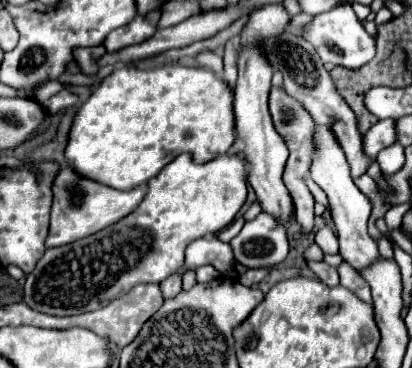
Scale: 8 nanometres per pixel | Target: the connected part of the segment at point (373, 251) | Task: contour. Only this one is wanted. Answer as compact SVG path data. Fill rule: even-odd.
M316 126L316 154L312 160L310 176L326 192L326 196L330 200L332 218L334 218L334 224L338 230L338 240L340 240L340 256L344 256L344 260L348 260L348 264L354 266L356 270L370 268L380 258L378 244L368 234L368 228L366 228L372 204L352 182L346 156L340 150L340 144L336 142L334 134L326 126Z

